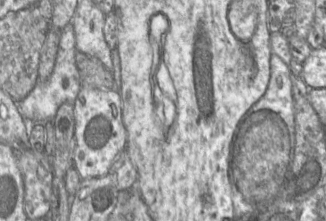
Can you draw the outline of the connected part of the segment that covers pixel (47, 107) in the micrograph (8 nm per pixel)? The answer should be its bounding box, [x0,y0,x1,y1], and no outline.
[17,23,81,123]

